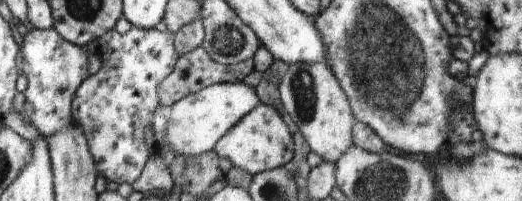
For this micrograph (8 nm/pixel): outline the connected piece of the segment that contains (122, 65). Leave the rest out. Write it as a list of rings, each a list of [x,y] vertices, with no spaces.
[[[132,26],[124,35],[111,30],[98,42],[103,65],[76,90],[72,100],[73,120],[83,131],[97,174],[101,173],[107,182],[132,185],[152,159],[144,133],[160,105],[159,83],[173,72],[178,61],[174,35]]]

